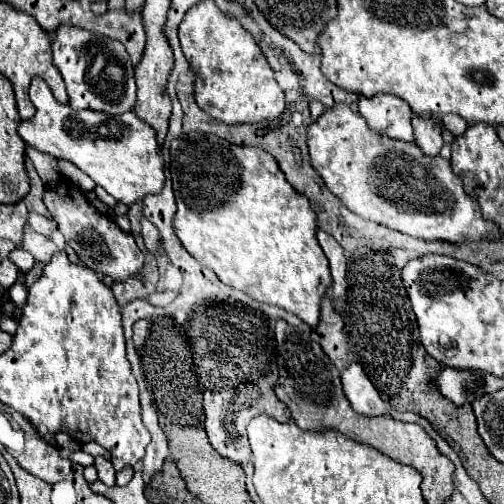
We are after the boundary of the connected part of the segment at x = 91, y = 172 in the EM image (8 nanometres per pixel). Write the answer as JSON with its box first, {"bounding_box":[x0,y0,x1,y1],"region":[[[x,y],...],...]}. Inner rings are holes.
{"bounding_box":[19,79,165,205],"region":[[[33,79],[29,97],[37,113],[33,119],[19,125],[19,135],[27,145],[57,159],[71,161],[87,173],[95,185],[103,187],[111,197],[125,205],[163,189],[165,175],[161,147],[155,139],[155,131],[137,119],[135,111],[123,113],[117,119],[109,119],[109,115],[99,111],[73,111],[69,105],[61,105],[53,97],[43,79]]]}

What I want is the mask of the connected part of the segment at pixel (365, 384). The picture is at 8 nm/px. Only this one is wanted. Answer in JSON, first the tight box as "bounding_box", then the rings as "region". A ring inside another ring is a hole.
{"bounding_box":[341,363,385,415],"region":[[[351,363],[343,373],[341,373],[341,383],[343,391],[351,403],[351,407],[361,413],[361,415],[383,415],[385,413],[385,403],[375,391],[373,383],[369,377],[363,373],[359,363]]]}

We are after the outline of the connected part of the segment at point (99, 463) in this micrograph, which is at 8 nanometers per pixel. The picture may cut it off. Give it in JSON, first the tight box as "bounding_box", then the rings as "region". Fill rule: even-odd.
{"bounding_box":[95,457,115,485],"region":[[[95,457],[95,469],[97,469],[97,475],[99,475],[99,481],[105,483],[105,485],[115,485],[115,469],[111,465],[109,459],[105,457]]]}

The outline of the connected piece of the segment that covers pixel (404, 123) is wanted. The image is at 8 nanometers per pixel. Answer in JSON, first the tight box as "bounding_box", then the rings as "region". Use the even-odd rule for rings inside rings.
{"bounding_box":[359,93,415,141],"region":[[[387,93],[373,95],[369,99],[361,97],[359,113],[373,131],[401,141],[415,141],[411,127],[413,111],[405,101]]]}

